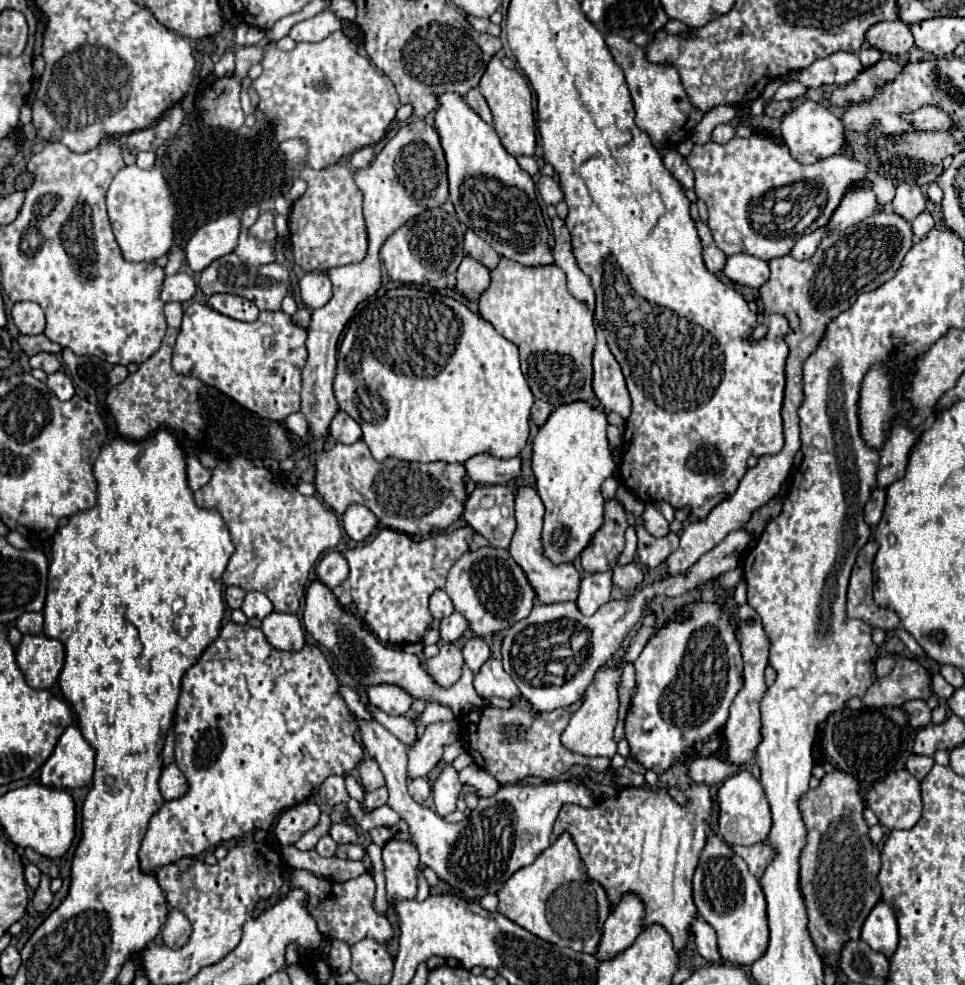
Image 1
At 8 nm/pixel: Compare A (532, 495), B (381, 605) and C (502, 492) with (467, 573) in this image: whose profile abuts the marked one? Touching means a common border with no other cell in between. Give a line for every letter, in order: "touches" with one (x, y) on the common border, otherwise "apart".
A: touches (523, 572)
B: touches (451, 567)
C: touches (498, 547)

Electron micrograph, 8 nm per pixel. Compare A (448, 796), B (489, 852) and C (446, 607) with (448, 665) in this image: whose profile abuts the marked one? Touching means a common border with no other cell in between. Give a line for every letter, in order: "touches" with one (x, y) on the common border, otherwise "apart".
A: apart
B: apart
C: apart

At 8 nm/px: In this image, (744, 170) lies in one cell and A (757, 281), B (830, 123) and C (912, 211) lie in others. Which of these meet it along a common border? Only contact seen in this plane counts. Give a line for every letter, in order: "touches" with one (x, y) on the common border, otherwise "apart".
A: touches (749, 254)
B: touches (808, 163)
C: touches (892, 196)

